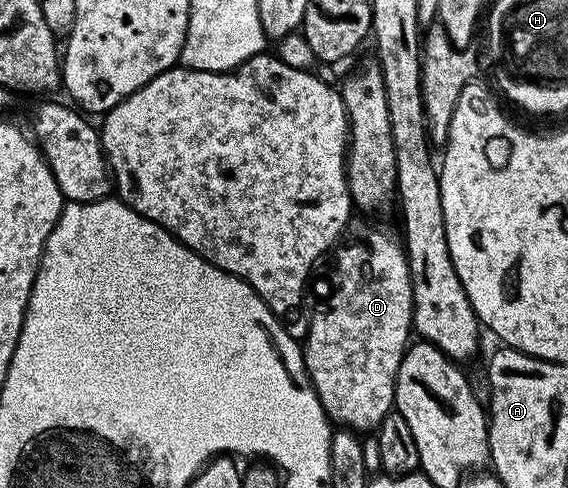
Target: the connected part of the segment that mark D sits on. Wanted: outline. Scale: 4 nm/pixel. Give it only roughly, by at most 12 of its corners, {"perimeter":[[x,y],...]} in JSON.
{"perimeter":[[398,235],[336,247],[303,353],[330,423],[373,432],[413,330]]}

